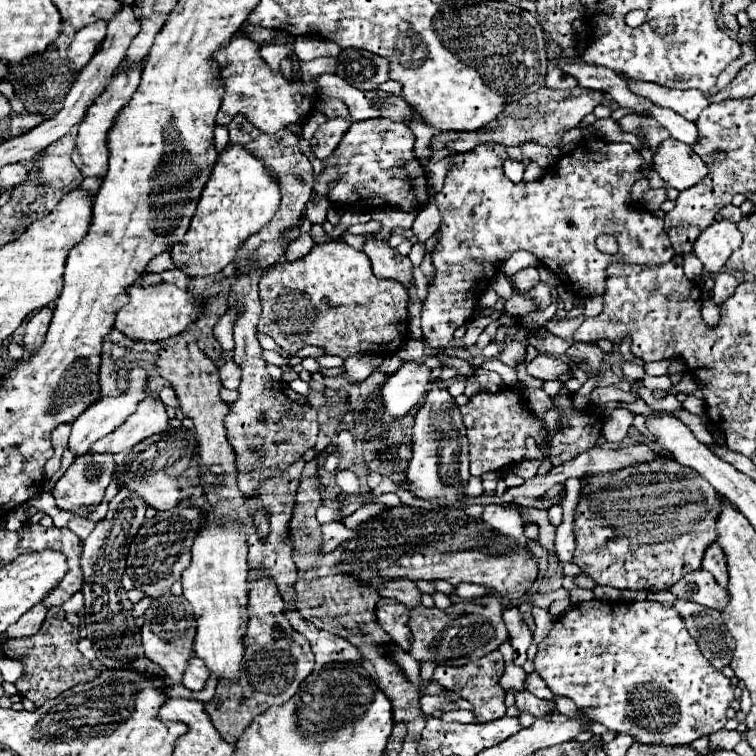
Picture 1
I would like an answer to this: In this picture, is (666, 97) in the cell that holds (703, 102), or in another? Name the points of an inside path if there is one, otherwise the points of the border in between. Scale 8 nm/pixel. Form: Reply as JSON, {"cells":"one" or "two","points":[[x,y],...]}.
{"cells":"one","points":[[685,103]]}

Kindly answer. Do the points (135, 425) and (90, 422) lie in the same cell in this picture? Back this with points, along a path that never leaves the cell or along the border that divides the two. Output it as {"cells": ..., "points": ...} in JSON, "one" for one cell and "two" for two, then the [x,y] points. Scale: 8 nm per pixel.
{"cells":"two","points":[[89,453],[94,442],[101,440],[126,422],[138,409],[139,403],[145,401],[149,396]]}

